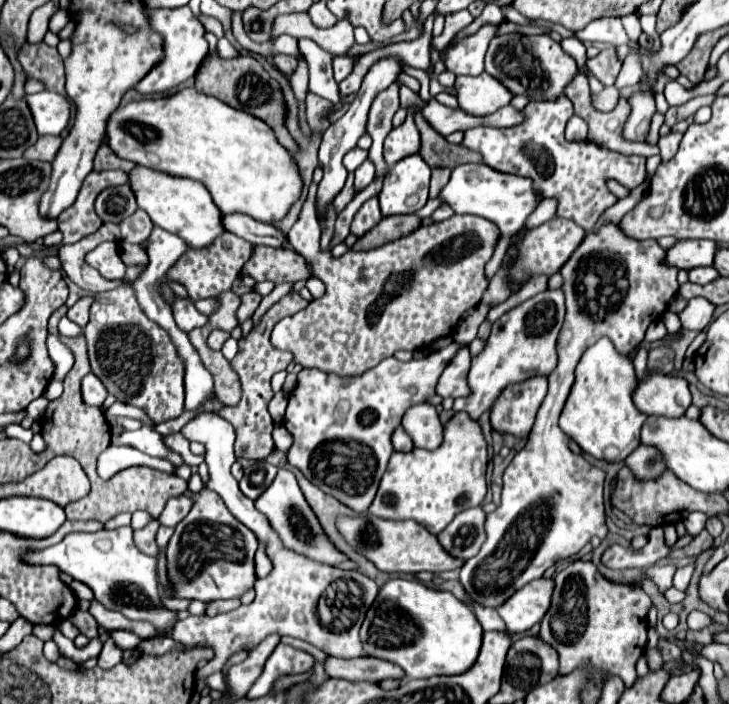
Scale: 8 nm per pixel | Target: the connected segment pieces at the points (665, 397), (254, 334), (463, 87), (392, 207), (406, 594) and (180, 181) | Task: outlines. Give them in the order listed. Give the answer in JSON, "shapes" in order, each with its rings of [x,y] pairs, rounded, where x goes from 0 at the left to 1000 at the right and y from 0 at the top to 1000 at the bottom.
{"shapes":[[[[889,524],[889,533],[870,553],[870,572],[886,589],[936,592],[949,564],[941,538]]],[[[395,416],[390,419],[381,430],[376,430],[357,453],[354,462],[346,464],[346,470],[332,479],[326,484],[326,501],[324,507],[316,513],[318,524],[326,530],[329,536],[329,547],[332,547],[332,564],[329,564],[329,572],[321,575],[321,578],[305,578],[299,587],[305,595],[310,595],[313,601],[318,601],[321,612],[324,612],[324,629],[321,629],[321,641],[324,641],[324,649],[337,649],[337,652],[362,652],[368,649],[373,641],[376,641],[376,626],[373,626],[373,592],[368,587],[368,572],[373,567],[373,550],[370,550],[370,536],[379,530],[379,527],[390,527],[398,516],[401,516],[401,501],[398,499],[384,499],[379,496],[373,487],[370,487],[370,473],[376,467],[376,462],[395,450],[395,447],[403,447],[414,439],[420,439],[422,428],[417,428],[412,419],[403,419],[403,416]]],[[[661,104],[656,109],[628,109],[628,146],[645,163],[672,163],[686,152],[700,149],[702,129],[697,129],[683,112]]],[[[562,220],[546,229],[527,254],[519,277],[527,308],[560,305],[579,297],[587,286],[590,237],[576,220]]],[[[543,820],[521,834],[497,885],[494,908],[508,933],[549,945],[562,964],[584,964],[645,950],[658,928],[661,899],[650,871],[620,842],[590,837],[571,822]]],[[[184,234],[176,246],[176,263],[187,280],[189,297],[200,300],[211,320],[250,337],[263,354],[277,354],[288,348],[294,337],[299,337],[299,331],[307,331],[302,311],[305,303],[294,291],[294,286],[288,286],[288,274],[283,274],[283,266],[277,260]]]]}

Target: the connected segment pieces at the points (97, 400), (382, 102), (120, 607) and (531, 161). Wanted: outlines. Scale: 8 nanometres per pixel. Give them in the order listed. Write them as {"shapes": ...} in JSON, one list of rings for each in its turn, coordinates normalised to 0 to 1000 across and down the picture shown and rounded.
{"shapes":[[[[121,530],[112,538],[112,570],[118,575],[129,575],[137,578],[143,572],[143,567],[148,564],[143,547],[134,541],[134,536],[129,536],[129,530]]],[[[540,115],[532,126],[527,126],[516,141],[513,149],[508,152],[505,161],[505,180],[502,189],[510,195],[510,209],[508,209],[508,229],[513,229],[516,234],[516,246],[521,249],[532,234],[524,223],[524,203],[529,197],[529,192],[538,183],[538,166],[546,158],[546,126],[549,126],[549,115]]],[[[165,749],[156,754],[132,754],[132,757],[96,757],[82,771],[63,780],[36,783],[30,797],[38,803],[74,803],[85,814],[96,817],[102,825],[121,831],[129,842],[129,851],[145,865],[162,868],[176,879],[206,882],[214,893],[225,899],[239,891],[241,871],[219,859],[217,825],[214,825],[214,794],[198,788],[181,768],[181,751]]],[[[765,138],[760,143],[730,143],[719,155],[719,161],[722,172],[700,183],[642,183],[636,189],[636,209],[656,214],[661,220],[661,229],[686,246],[705,246],[730,254],[735,274],[741,274],[746,283],[765,286],[763,308],[790,314],[790,320],[809,328],[820,308],[848,286],[834,271],[831,257],[842,254],[861,268],[870,268],[883,257],[886,223],[853,220],[812,200],[776,200],[774,180],[787,163],[786,148],[779,138]]]]}

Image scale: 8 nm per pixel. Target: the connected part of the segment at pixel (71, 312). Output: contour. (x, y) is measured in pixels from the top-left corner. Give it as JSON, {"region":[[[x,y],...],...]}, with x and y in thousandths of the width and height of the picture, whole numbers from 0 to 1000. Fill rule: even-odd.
{"region":[[[112,422],[112,425],[107,425],[104,433],[99,433],[99,436],[93,439],[93,453],[102,456],[104,462],[110,462],[110,464],[118,464],[118,459],[121,459],[121,442],[123,442],[126,428],[129,428],[126,422]]]}

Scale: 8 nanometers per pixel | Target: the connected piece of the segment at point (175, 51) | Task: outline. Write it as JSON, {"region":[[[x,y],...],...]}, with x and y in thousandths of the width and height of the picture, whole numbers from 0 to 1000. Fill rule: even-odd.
{"region":[[[244,10],[244,13],[203,13],[206,18],[206,36],[211,44],[217,44],[225,53],[225,84],[187,121],[187,126],[195,135],[203,132],[225,132],[239,126],[241,121],[252,118],[258,109],[266,109],[274,89],[285,78],[285,61],[280,55],[280,38],[266,24],[261,10]]]}

